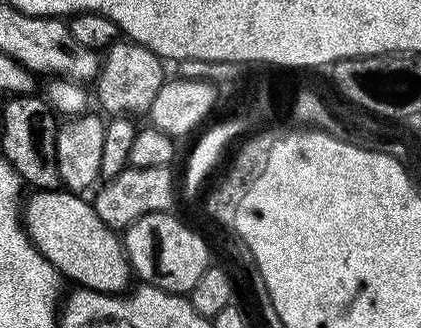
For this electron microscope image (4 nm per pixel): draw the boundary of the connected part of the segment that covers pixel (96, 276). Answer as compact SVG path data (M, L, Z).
M61 187L33 191L29 194L23 205L25 234L33 240L33 246L54 265L62 278L69 280L70 277L74 281L74 286L104 293L124 293L130 288L131 266L125 255L122 238L114 230L109 229L107 223L99 219L99 215L95 215L92 204L84 196L68 192Z

